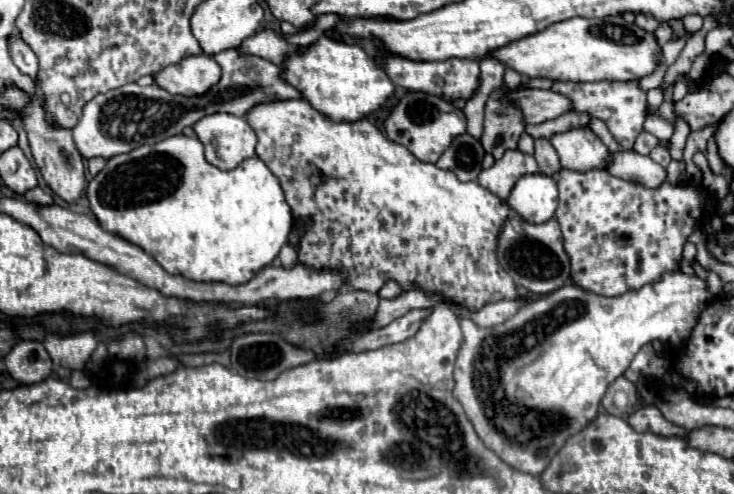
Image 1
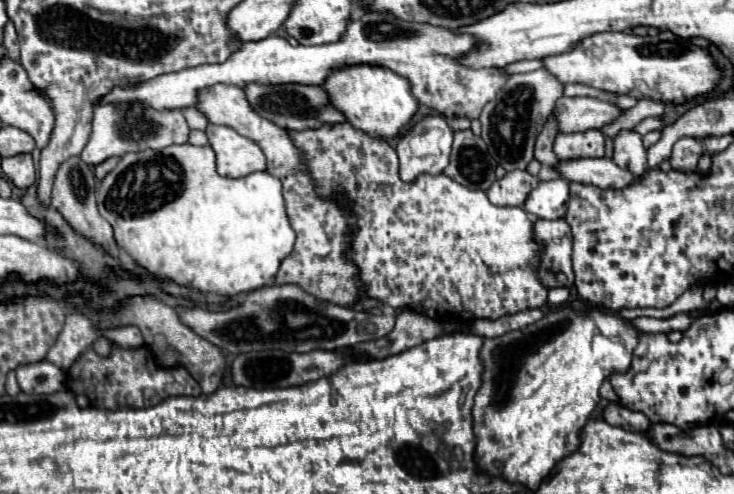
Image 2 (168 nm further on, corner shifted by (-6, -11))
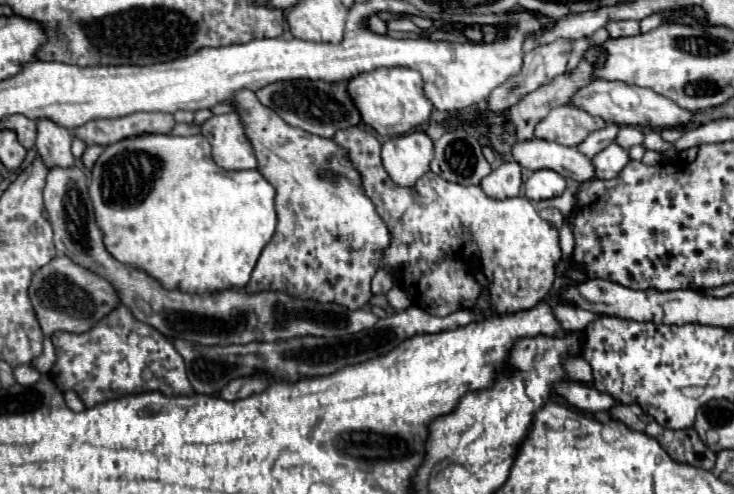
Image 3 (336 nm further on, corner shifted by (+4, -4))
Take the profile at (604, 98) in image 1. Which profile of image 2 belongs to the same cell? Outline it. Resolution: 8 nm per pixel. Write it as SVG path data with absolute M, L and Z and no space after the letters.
M620 131L614 139L614 163L618 163L618 167L626 167L632 175L642 175L646 171L646 147L642 145L642 137L634 131Z

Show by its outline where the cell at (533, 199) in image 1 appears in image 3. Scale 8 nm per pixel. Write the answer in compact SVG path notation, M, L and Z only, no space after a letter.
M536 170L524 184L524 194L532 202L550 200L564 192L566 180L554 170Z

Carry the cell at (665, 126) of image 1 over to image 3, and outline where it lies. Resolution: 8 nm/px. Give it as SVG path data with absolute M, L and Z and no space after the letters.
M622 126L618 136L616 136L616 142L622 144L622 147L626 149L630 149L635 145L641 145L643 139L643 132L636 126Z

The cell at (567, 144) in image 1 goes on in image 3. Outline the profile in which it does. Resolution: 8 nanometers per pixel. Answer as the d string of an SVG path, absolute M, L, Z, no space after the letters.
M572 106L554 108L538 126L536 138L564 144L564 146L578 146L586 140L588 134L606 126L604 120L586 114L584 110Z

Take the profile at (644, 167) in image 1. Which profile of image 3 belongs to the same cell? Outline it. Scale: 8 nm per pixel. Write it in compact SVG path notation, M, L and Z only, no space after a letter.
M540 138L516 144L516 152L512 152L512 158L528 170L548 168L574 182L586 182L596 176L594 162L578 148L546 142Z

